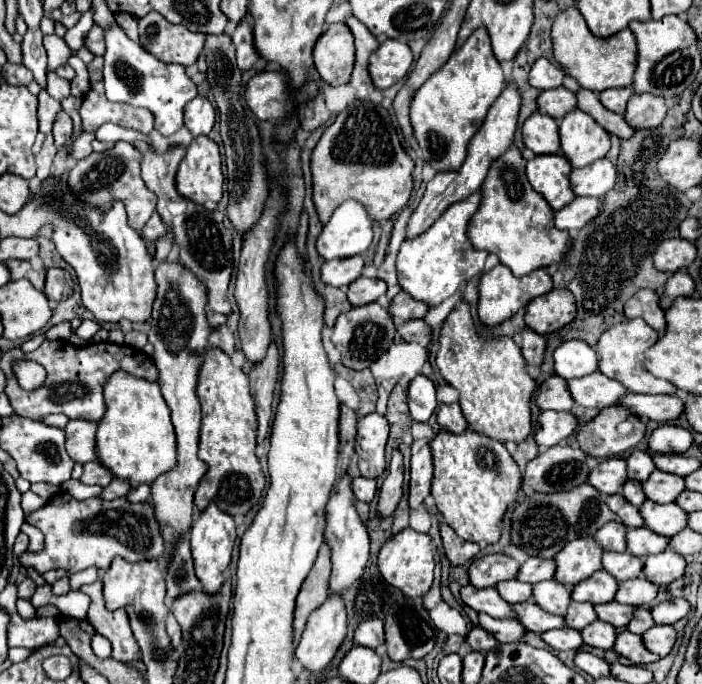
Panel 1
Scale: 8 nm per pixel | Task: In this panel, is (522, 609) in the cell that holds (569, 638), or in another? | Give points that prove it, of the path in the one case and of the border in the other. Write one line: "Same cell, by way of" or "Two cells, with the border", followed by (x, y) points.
Two cells, with the border (541, 635), (545, 633), (545, 631), (564, 629), (566, 626)

